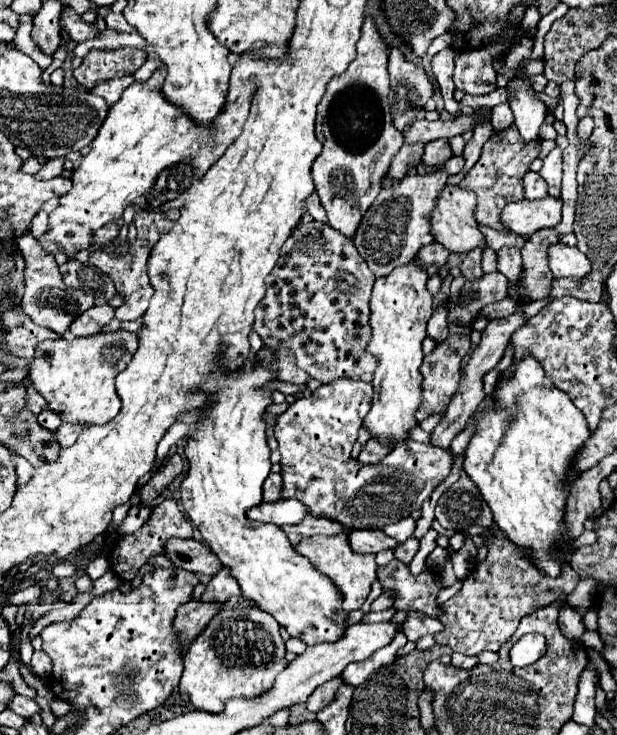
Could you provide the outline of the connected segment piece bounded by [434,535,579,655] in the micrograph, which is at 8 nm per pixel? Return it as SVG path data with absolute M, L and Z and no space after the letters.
M485 535L485 541L489 551L487 559L477 563L465 577L461 591L441 605L444 615L439 620L445 627L434 635L438 644L449 645L453 651L463 655L477 655L485 649L499 651L499 647L511 639L525 615L557 601L561 593L569 591L571 585L575 589L579 583L579 575L569 563L563 565L557 579L549 579L529 565L509 539Z

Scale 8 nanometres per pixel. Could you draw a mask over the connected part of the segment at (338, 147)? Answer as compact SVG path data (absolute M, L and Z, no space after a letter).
M367 17L357 43L355 61L351 61L345 73L329 81L327 93L317 105L315 131L317 139L323 143L323 151L311 167L311 177L327 213L327 223L349 239L353 233L357 233L357 225L361 223L369 205L377 199L383 179L389 173L389 165L403 145L403 135L391 121L387 95L387 47L379 37L371 17Z

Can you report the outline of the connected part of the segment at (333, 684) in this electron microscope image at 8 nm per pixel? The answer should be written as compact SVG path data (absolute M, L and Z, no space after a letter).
M335 677L333 681L327 681L325 685L319 685L319 687L311 693L311 697L309 697L309 701L307 701L307 709L313 711L313 713L321 711L325 705L329 705L329 703L333 701L335 691L337 691L339 685L341 685L341 677Z

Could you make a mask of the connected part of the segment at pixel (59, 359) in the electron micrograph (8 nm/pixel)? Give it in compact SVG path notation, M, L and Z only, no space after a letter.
M125 329L91 337L57 337L41 341L35 349L29 377L33 381L33 387L47 399L49 409L63 413L63 421L103 425L121 411L115 377L133 359L137 343L137 333Z

